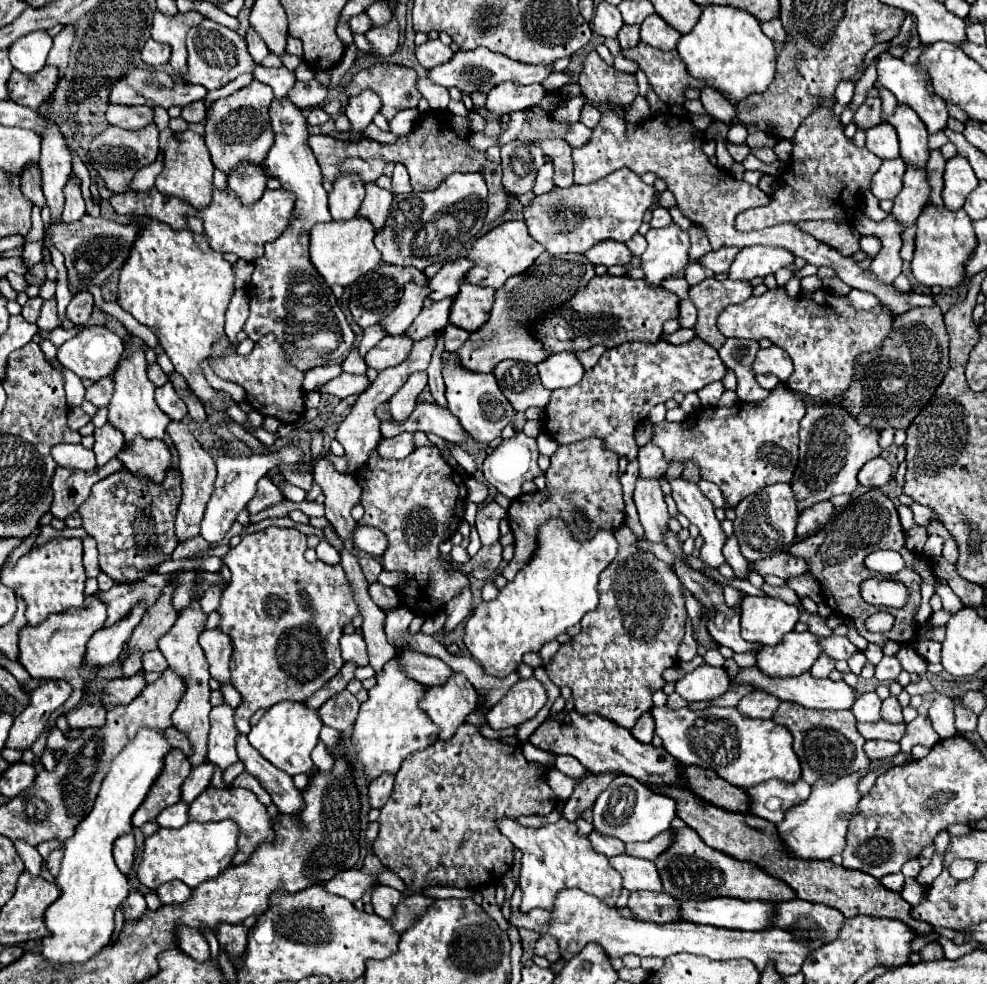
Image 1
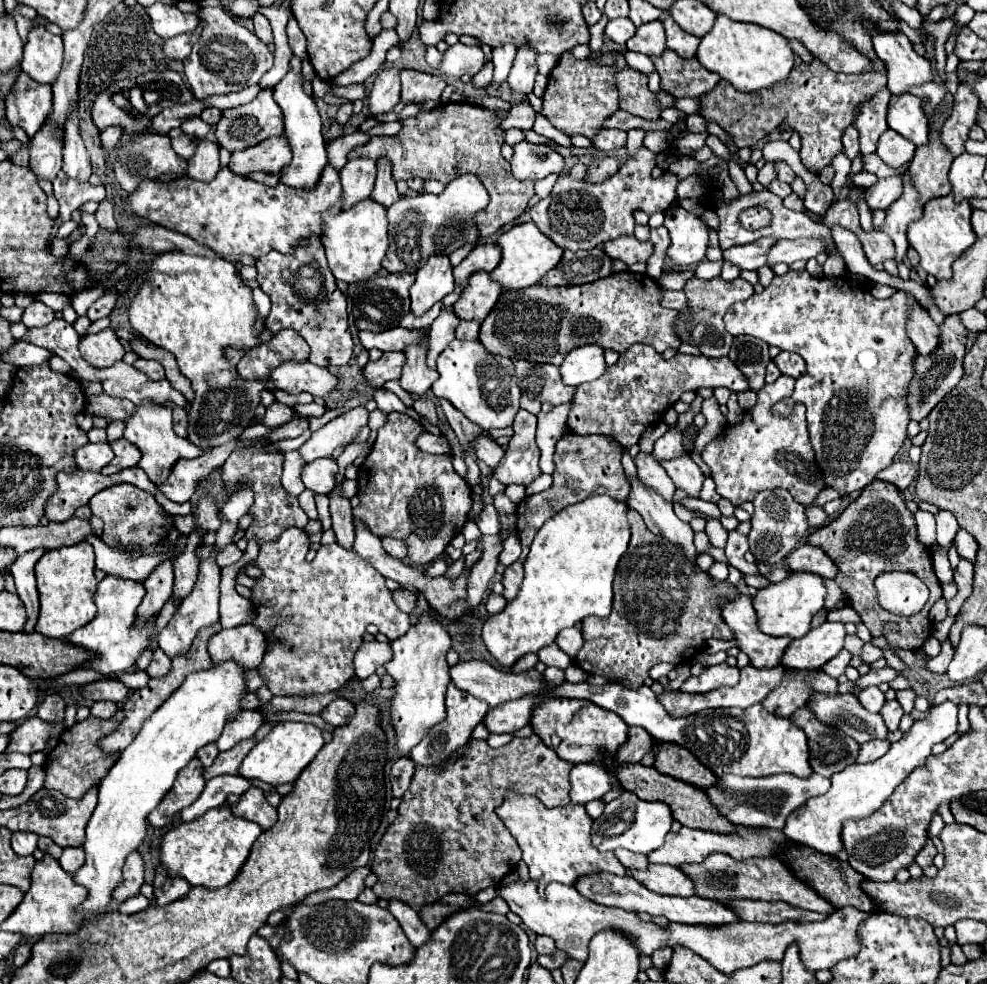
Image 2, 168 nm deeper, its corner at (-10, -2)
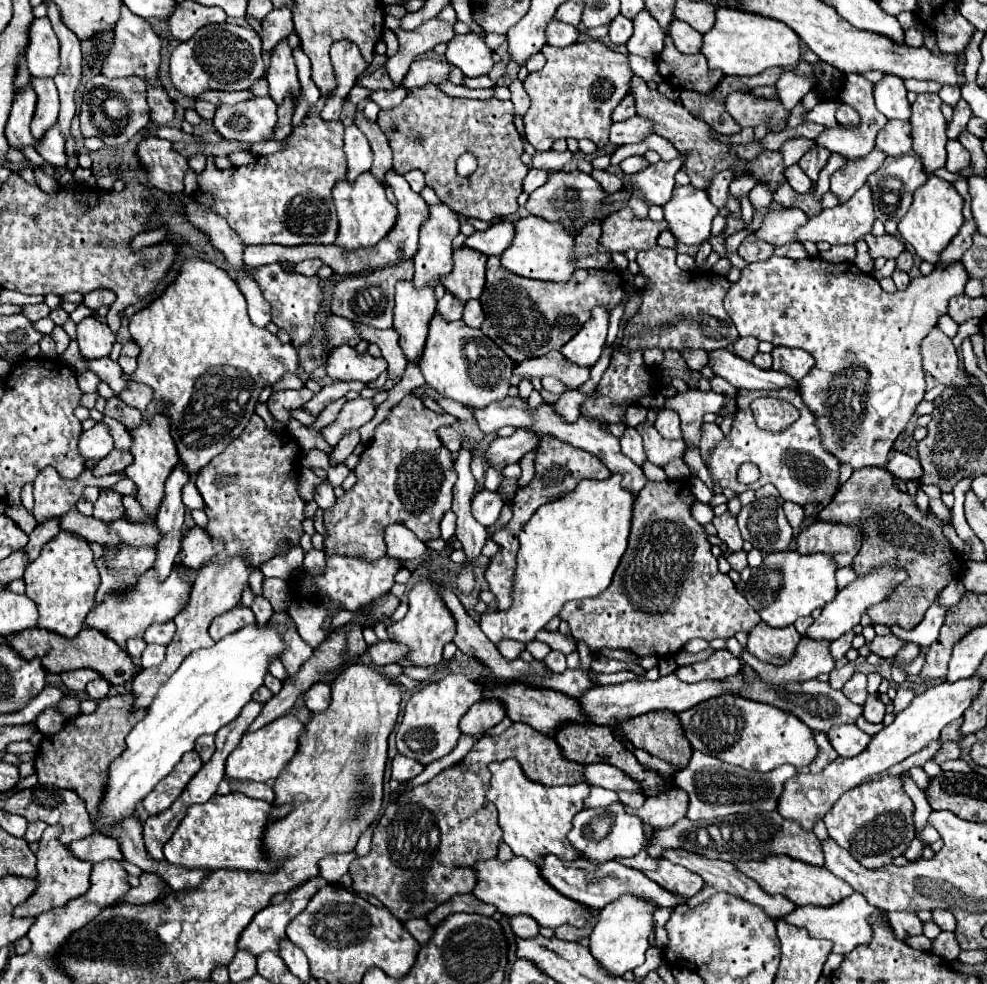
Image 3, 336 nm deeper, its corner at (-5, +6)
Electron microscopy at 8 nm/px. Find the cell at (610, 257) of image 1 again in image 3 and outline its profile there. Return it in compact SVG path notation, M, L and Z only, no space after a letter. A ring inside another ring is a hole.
M622 207L620 211L610 213L602 221L602 237L600 245L604 245L608 251L624 253L628 249L644 251L656 245L656 239L660 231L668 229L666 221L654 223L650 219L636 219L628 207Z

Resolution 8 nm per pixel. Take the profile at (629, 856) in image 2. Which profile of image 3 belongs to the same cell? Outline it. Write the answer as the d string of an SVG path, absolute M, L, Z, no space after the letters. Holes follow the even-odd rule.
M640 851L638 855L634 857L624 857L624 859L618 859L622 865L628 865L632 869L638 869L638 871L648 871L648 869L656 869L656 861L646 853L646 851Z

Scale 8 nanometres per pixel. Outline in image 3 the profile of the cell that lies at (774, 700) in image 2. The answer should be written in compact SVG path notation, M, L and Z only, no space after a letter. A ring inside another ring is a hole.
M802 639L792 655L792 661L784 665L768 665L752 657L748 651L742 653L742 659L760 675L766 685L784 687L788 683L802 683L820 673L830 673L834 669L834 659L828 651L828 641Z

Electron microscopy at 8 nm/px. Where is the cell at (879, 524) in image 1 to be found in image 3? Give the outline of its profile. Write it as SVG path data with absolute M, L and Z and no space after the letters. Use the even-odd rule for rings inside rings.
M864 467L854 471L838 489L830 505L818 513L816 521L842 523L848 527L864 525L864 529L860 529L862 547L850 565L858 577L868 575L868 571L878 567L900 567L908 571L908 583L894 587L888 601L876 603L866 611L872 625L900 625L906 631L914 629L922 621L926 609L934 603L938 591L962 571L960 557L942 535L942 521L932 513L920 513L908 493L898 491L894 487L894 477L882 467Z

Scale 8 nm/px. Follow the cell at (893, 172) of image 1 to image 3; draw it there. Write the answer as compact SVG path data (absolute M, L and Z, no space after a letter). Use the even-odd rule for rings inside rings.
M864 183L856 193L854 197L844 203L844 205L838 205L834 209L824 209L820 211L818 215L812 215L808 217L808 223L804 227L800 227L800 231L796 231L796 239L798 243L804 243L804 241L812 241L812 243L818 243L818 241L826 241L830 245L852 245L856 243L858 239L862 239L866 233L870 233L870 227L874 223L874 197L872 197L872 189L868 187L868 183Z

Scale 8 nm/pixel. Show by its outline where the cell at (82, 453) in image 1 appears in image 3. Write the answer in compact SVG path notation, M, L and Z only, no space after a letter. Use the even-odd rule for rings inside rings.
M96 423L90 431L82 431L78 439L78 451L84 461L100 461L114 447L114 441L104 423Z

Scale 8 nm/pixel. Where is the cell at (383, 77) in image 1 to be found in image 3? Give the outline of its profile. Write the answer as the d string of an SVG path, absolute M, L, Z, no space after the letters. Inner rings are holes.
M418 59L410 65L402 85L408 89L416 89L416 87L424 87L428 83L442 83L448 79L448 71L450 65L446 61L436 61L436 59Z

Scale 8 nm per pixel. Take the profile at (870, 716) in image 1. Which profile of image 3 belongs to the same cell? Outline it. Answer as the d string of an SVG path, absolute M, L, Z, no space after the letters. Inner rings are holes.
M854 673L852 679L842 687L844 695L848 695L848 699L852 703L864 705L864 699L868 697L868 689L866 689L866 675L864 673Z

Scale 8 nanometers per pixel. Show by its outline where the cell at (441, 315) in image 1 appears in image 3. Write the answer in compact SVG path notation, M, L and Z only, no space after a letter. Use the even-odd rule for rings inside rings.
M330 315L328 323L326 323L326 329L328 329L330 345L352 345L352 347L356 347L362 341L354 321L348 321L344 317Z

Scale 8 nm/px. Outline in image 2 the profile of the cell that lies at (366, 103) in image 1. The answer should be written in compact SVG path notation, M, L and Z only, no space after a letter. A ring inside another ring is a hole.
M383 69L383 73L377 75L375 85L371 89L371 95L367 99L367 105L373 115L391 111L401 101L401 69Z

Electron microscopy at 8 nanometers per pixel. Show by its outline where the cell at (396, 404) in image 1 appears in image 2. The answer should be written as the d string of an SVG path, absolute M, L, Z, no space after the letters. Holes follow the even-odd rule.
M427 329L425 331L425 339L405 347L405 367L403 367L403 375L401 375L401 387L411 393L413 397L423 397L429 387L437 381L437 371L427 367L425 357L429 351L429 343L427 343Z

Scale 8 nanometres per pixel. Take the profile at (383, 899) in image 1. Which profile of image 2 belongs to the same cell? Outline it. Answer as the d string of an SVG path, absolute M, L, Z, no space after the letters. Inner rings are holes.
M389 901L389 911L395 915L395 919L399 921L399 925L403 927L405 935L409 937L409 941L415 945L415 947L421 947L431 931L423 925L423 921L419 919L419 913L413 911L407 903L401 903L401 901Z

